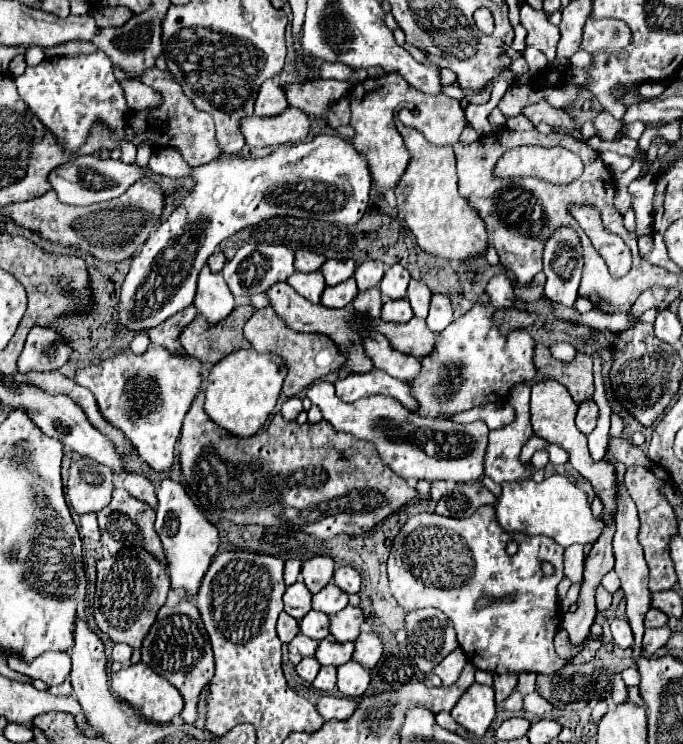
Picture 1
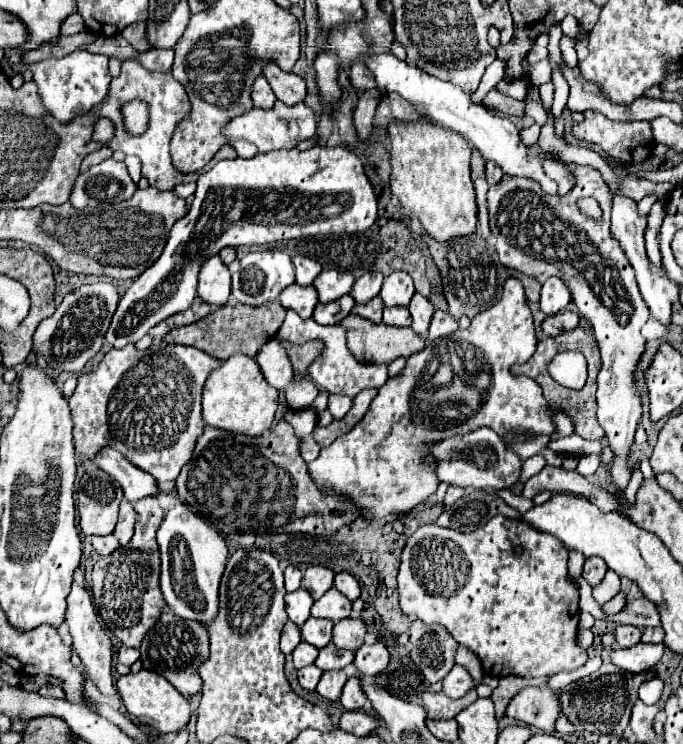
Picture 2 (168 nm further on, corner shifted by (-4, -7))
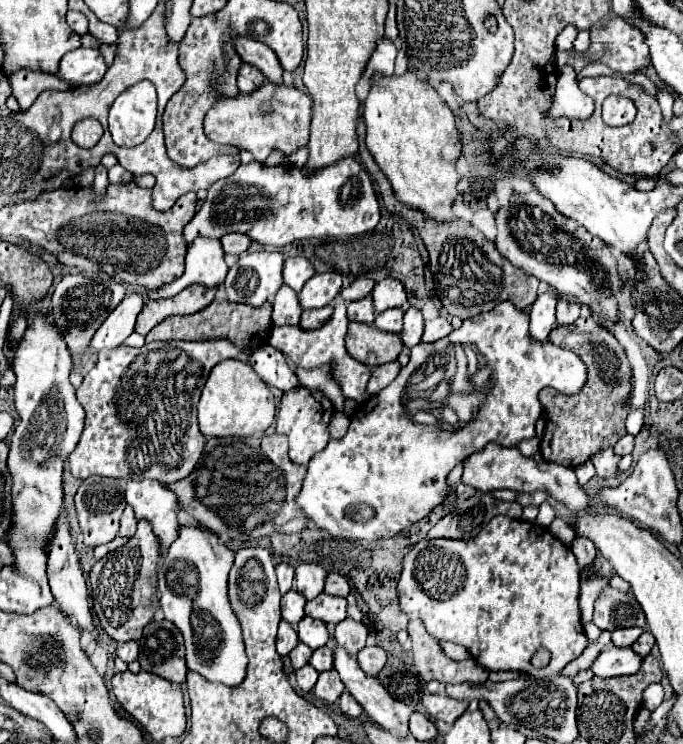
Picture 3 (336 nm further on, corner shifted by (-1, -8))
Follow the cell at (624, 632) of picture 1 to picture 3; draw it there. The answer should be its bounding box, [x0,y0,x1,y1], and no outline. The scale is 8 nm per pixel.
[612,628,642,646]

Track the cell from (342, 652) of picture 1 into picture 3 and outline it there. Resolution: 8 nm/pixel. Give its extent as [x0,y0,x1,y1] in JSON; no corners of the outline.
[310,644,334,672]

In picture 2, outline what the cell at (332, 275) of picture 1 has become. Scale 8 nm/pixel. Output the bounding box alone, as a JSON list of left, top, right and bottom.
[313,269,353,303]

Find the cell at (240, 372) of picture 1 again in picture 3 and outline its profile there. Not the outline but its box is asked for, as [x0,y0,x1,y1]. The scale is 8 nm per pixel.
[198,360,274,436]

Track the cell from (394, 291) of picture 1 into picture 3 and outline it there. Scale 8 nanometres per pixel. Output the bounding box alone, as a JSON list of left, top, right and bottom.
[372,278,408,312]

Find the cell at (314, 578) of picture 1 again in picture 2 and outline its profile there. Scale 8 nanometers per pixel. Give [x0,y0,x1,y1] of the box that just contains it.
[303,565,333,599]

